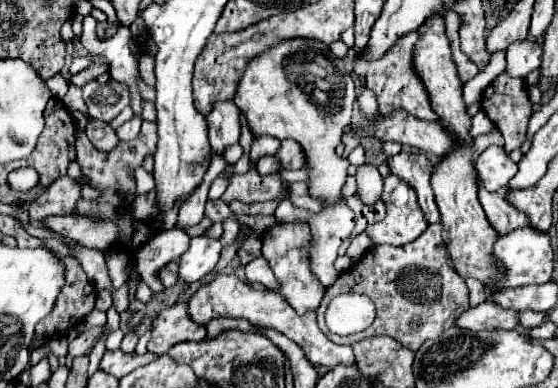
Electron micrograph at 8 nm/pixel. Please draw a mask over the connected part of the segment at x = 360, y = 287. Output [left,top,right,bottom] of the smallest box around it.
[318,225,468,351]

